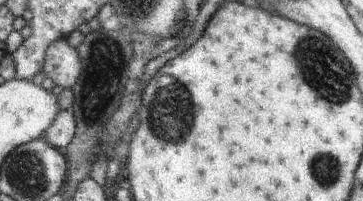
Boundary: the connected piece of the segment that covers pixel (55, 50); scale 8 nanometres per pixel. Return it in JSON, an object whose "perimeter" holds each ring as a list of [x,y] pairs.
{"perimeter":[[[65,38],[56,40],[50,44],[42,73],[54,84],[63,89],[72,89],[72,86],[81,76],[82,63],[76,48],[71,47]]]}

